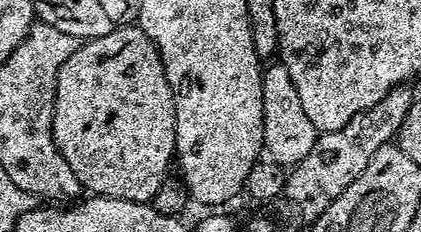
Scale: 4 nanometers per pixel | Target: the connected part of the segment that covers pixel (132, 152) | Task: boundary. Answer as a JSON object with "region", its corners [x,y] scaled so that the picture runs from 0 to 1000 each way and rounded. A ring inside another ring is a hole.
{"region":[[[325,103],[290,108],[276,134],[257,151],[238,151],[197,172],[185,211],[166,250],[152,289],[143,289],[138,336],[133,341],[133,427],[128,431],[128,491],[124,496],[124,565],[128,569],[128,612],[133,634],[171,737],[181,737],[181,763],[192,789],[197,819],[207,836],[230,841],[235,849],[264,849],[266,858],[304,858],[306,866],[333,866],[340,875],[363,871],[366,845],[385,815],[385,793],[394,780],[394,741],[418,677],[413,634],[413,586],[418,582],[418,496],[413,491],[413,397],[394,336],[390,272],[380,254],[375,211],[342,151],[342,134],[330,125]]]}

